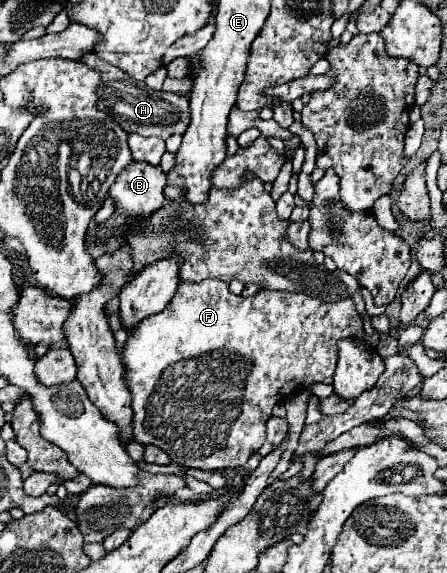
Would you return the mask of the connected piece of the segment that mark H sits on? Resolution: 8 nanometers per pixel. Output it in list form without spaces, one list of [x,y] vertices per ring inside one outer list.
[[[93,52],[85,54],[81,58],[83,64],[87,64],[93,70],[101,72],[101,84],[97,88],[97,110],[105,112],[109,118],[113,118],[127,134],[143,134],[143,136],[159,136],[167,140],[171,134],[183,134],[189,126],[189,100],[179,98],[175,94],[163,94],[149,90],[145,82],[137,82],[129,74],[123,74],[119,68],[111,66],[109,62],[103,62]]]

